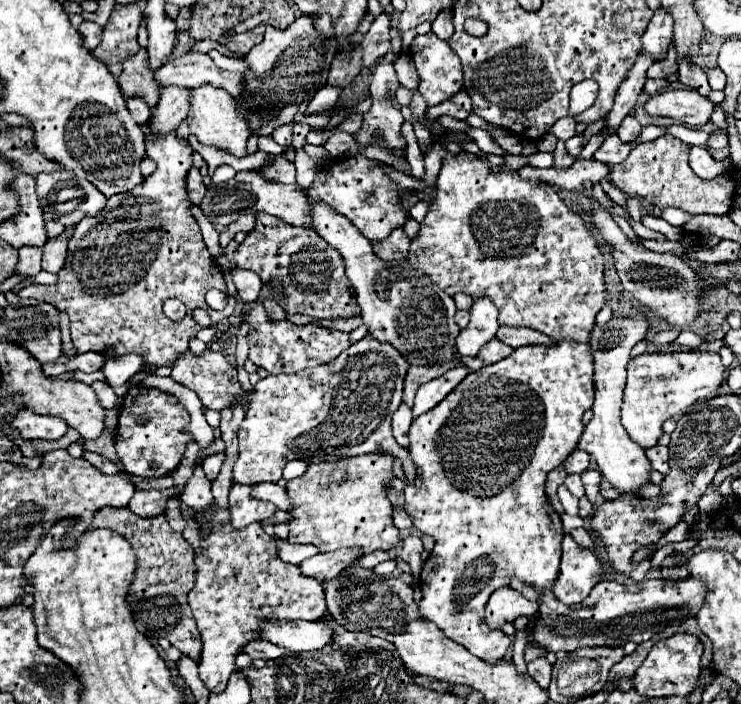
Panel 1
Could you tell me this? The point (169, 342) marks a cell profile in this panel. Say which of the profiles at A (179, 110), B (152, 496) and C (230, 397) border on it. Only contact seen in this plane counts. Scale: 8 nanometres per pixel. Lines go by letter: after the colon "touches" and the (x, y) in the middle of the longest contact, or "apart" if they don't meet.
A: touches (156, 134)
B: apart
C: touches (177, 355)

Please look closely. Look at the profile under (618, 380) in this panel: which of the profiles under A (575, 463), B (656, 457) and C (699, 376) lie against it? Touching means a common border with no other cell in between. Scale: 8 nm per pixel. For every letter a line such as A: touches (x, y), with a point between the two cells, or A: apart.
A: touches (585, 451)
B: touches (648, 459)
C: touches (621, 409)

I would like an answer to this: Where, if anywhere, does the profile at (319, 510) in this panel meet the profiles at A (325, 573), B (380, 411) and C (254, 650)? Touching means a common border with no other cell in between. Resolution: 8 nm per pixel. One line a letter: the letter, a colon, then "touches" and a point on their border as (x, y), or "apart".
A: touches (343, 547)
B: touches (352, 456)
C: apart

